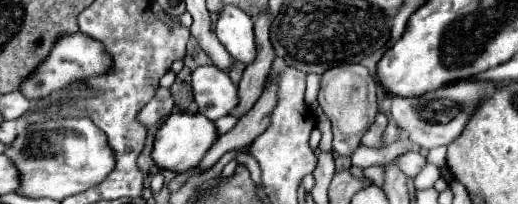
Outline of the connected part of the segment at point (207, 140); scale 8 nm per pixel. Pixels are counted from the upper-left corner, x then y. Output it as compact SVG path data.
M174 113L162 123L162 127L156 133L154 139L154 149L152 149L152 159L160 169L170 169L174 173L184 173L202 161L206 155L206 149L214 145L214 139L218 139L218 129L216 125L202 117L200 113Z

